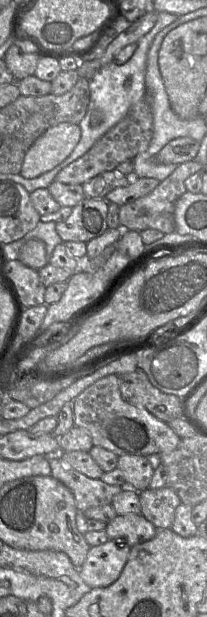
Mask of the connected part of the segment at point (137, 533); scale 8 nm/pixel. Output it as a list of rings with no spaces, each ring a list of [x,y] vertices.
[[[141,514],[117,515],[107,523],[105,532],[118,545],[133,547],[151,540],[158,529]]]

